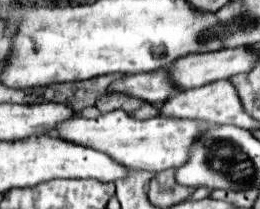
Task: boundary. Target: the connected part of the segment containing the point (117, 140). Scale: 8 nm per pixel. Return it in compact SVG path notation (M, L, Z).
M114 110L108 114L100 114L98 118L82 118L76 114L70 122L62 122L56 136L78 142L82 146L90 146L98 152L108 154L110 158L118 160L118 164L130 170L148 170L148 172L162 172L168 168L178 168L188 160L188 150L194 140L204 132L204 124L198 120L178 120L166 116L154 116L150 120L136 120L122 110Z

